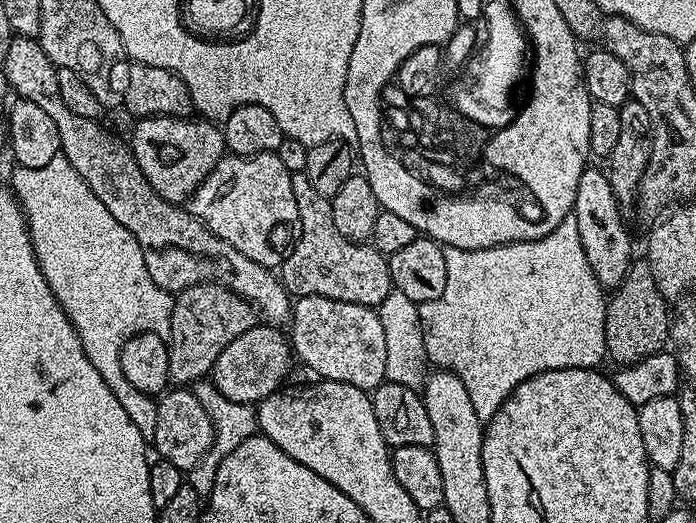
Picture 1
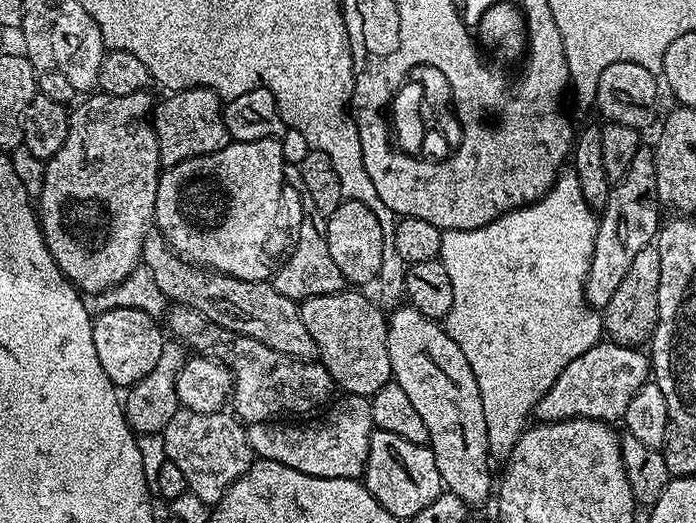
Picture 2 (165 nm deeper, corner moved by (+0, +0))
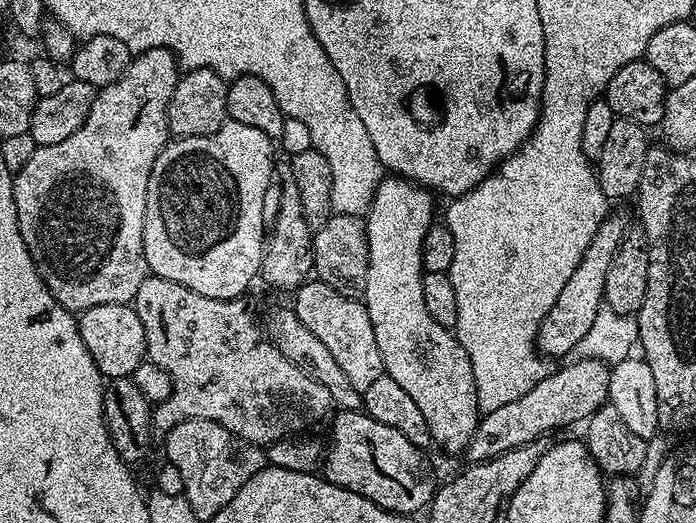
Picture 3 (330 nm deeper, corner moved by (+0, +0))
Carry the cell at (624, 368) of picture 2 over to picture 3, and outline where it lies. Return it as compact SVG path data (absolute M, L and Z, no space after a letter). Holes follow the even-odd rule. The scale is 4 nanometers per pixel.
M579 358L573 364L560 368L556 373L545 374L535 384L528 387L522 398L498 406L498 410L483 413L480 424L474 430L466 449L469 461L486 461L527 444L535 444L547 432L555 428L568 428L571 424L587 421L596 411L608 403L610 368L605 361L595 358Z

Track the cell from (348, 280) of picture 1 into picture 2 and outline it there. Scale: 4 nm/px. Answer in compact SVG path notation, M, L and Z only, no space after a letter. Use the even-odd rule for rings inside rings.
M285 163L284 183L289 189L293 188L300 195L300 229L296 232L296 245L293 246L292 253L288 256L288 261L277 272L275 269L270 282L278 290L278 294L297 302L309 300L322 294L345 291L346 281L344 276L338 270L337 263L330 258L325 236L325 217L321 216L319 210L314 206L314 198L310 198L297 165Z

